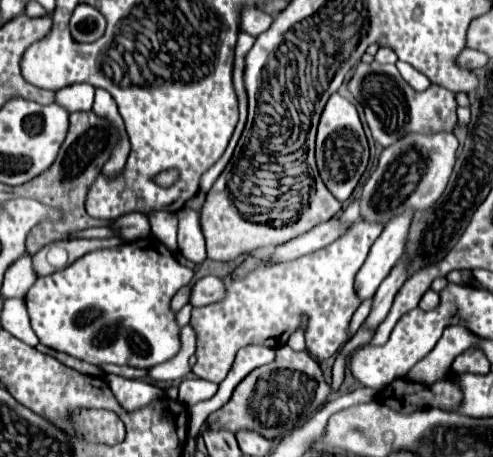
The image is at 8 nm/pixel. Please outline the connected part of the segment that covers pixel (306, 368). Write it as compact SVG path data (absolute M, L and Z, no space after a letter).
M288 345L276 349L276 361L264 365L264 369L254 369L232 395L232 401L208 417L206 429L224 429L238 433L242 429L256 431L270 441L278 441L284 433L290 433L306 419L310 419L328 399L334 395L332 385L324 381L318 361L314 361L306 351L294 351Z

